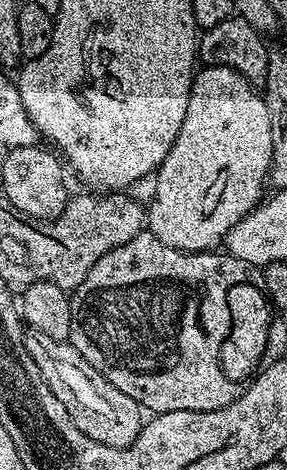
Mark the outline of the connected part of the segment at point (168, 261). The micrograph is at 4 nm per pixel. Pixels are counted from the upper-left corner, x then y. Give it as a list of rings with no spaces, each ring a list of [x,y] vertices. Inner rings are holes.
[[[142,233],[131,237],[118,247],[112,247],[105,251],[95,265],[83,277],[78,287],[74,287],[69,295],[71,305],[71,329],[69,330],[68,342],[72,343],[74,349],[89,362],[97,372],[115,389],[127,393],[135,402],[141,404],[142,408],[149,413],[160,413],[162,411],[214,411],[231,405],[240,397],[243,390],[241,378],[244,375],[254,374],[253,366],[261,359],[265,346],[269,343],[269,315],[271,319],[271,304],[268,294],[260,282],[253,280],[254,268],[249,264],[239,261],[234,255],[228,253],[188,253],[175,251],[163,245],[154,235]]]

